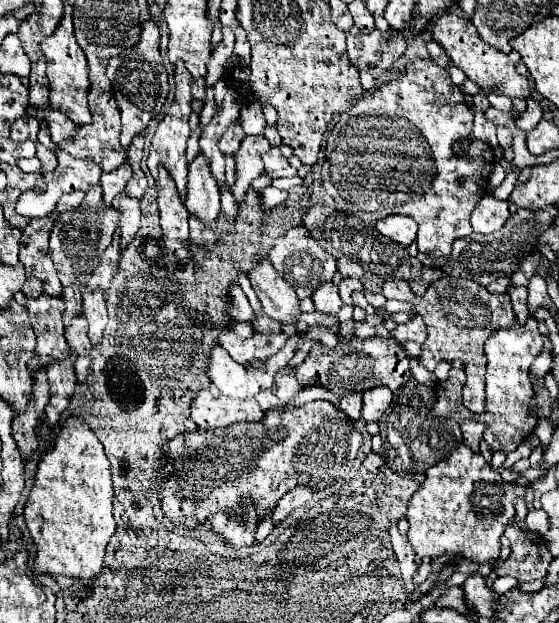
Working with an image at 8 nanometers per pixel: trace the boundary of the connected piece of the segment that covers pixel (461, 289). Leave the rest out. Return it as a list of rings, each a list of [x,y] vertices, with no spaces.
[[[441,277],[439,281],[431,283],[423,297],[416,296],[404,280],[387,281],[382,287],[382,294],[387,299],[410,302],[415,305],[417,313],[423,317],[427,325],[427,341],[421,345],[421,365],[429,371],[443,361],[461,359],[465,373],[477,373],[477,367],[485,367],[485,341],[505,325],[515,325],[513,305],[507,293],[495,295],[489,293],[483,285],[471,279],[453,279]]]

